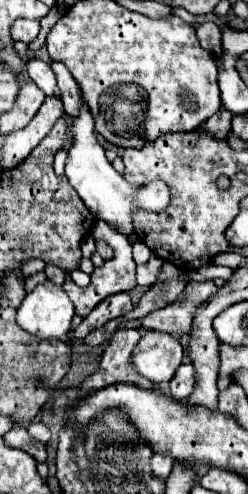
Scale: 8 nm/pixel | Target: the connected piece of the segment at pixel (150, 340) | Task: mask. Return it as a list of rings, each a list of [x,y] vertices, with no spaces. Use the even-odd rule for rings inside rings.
[[[144,331],[130,361],[148,381],[168,383],[182,363],[182,345],[168,333]]]

